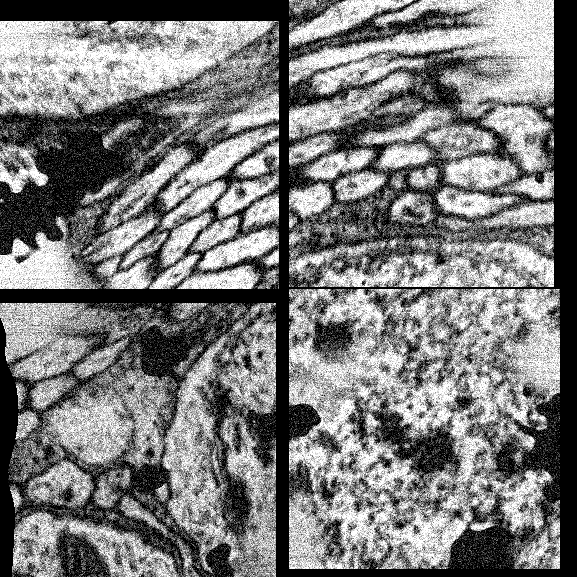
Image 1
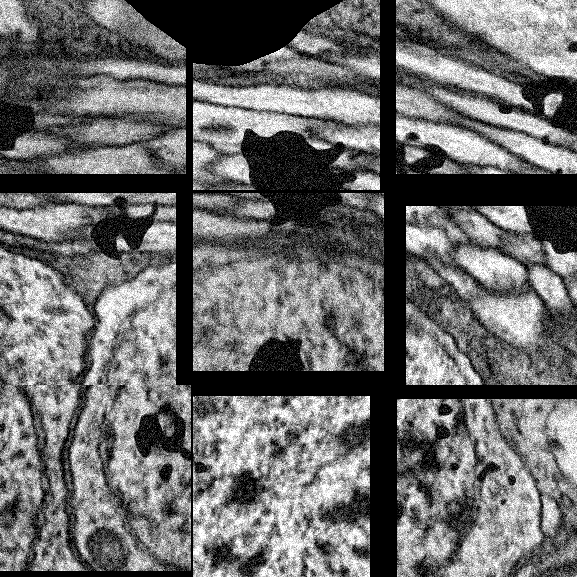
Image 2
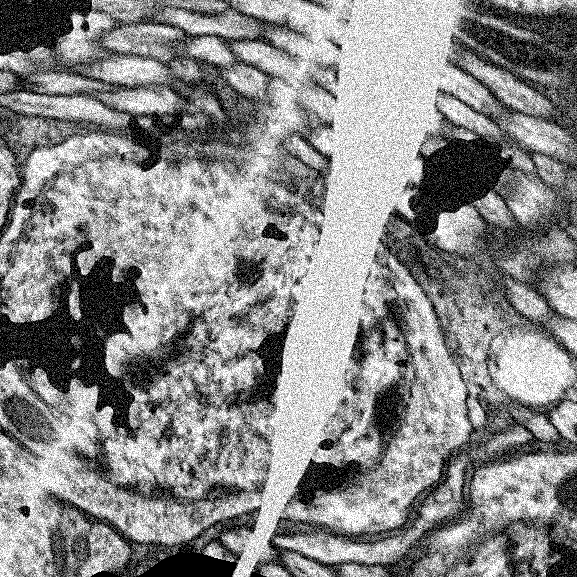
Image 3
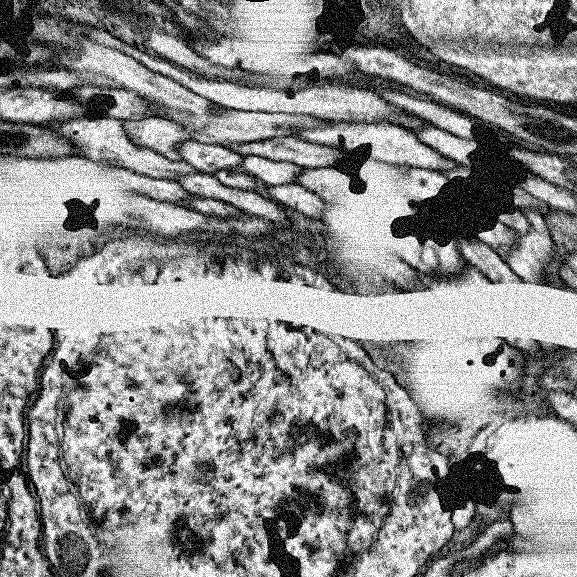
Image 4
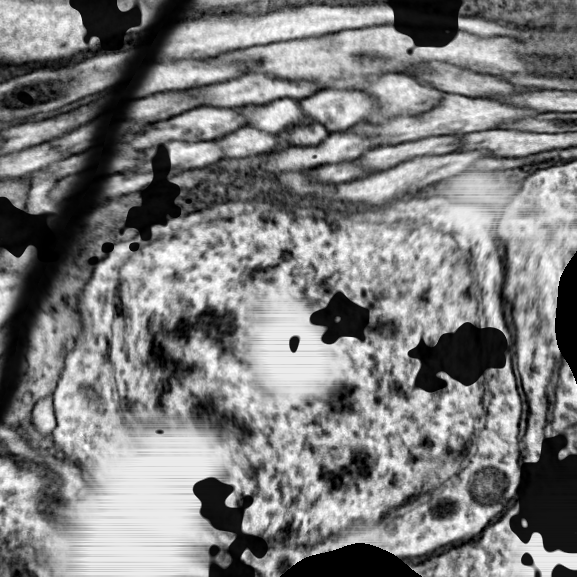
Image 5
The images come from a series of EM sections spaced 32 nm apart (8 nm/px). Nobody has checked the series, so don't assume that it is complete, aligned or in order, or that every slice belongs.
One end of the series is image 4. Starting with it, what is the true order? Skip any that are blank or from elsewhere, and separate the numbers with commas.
4, 5, 2, 3, 1

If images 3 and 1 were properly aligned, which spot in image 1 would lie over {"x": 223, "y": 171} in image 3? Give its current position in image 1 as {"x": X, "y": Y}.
{"x": 388, "y": 263}

